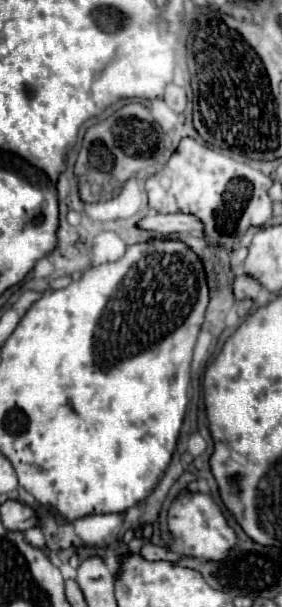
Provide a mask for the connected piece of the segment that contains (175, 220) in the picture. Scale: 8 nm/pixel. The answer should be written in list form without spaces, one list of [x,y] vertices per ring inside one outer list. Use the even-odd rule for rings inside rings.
[[[149,214],[139,222],[141,228],[147,230],[159,230],[163,236],[175,234],[175,232],[203,232],[203,224],[199,224],[197,216],[191,214]]]

